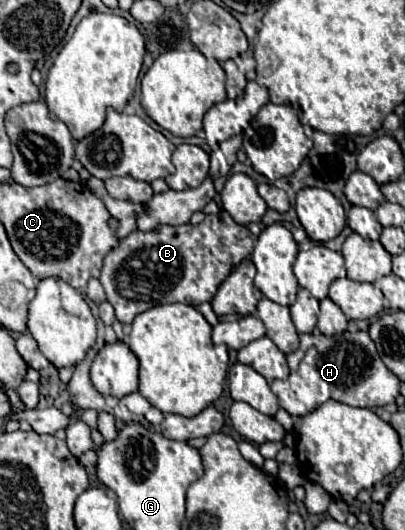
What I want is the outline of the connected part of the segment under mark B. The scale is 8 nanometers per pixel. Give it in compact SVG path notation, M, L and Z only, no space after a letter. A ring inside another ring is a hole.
M224 210L206 216L196 226L160 226L156 232L134 230L104 258L100 282L116 310L116 318L122 324L130 324L134 316L154 306L172 302L198 306L210 302L230 270L250 256L254 242L256 236L236 224Z

